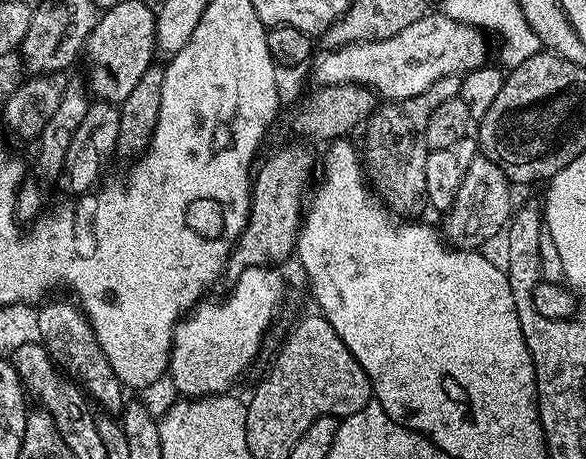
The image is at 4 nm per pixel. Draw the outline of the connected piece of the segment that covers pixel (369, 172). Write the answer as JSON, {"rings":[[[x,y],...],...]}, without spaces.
{"rings":[[[447,75],[438,77],[426,93],[418,97],[398,99],[377,106],[363,124],[364,147],[362,143],[362,162],[366,178],[379,202],[397,217],[416,217],[426,207],[426,157],[429,149],[426,145],[426,125],[430,113],[438,109],[442,101],[450,101],[460,94],[461,76]]]}

